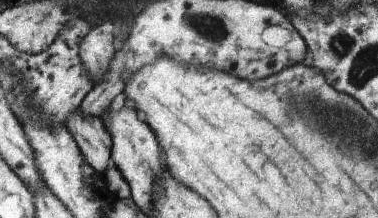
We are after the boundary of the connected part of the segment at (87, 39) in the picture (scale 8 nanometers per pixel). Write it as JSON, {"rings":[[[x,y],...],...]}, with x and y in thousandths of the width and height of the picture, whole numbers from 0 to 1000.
{"rings":[[[294,101],[267,106],[217,170],[209,252],[225,307],[238,326],[254,381],[286,321],[291,280],[304,252],[310,216],[302,216],[302,119]]]}

